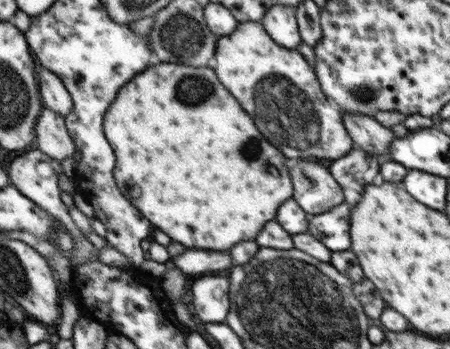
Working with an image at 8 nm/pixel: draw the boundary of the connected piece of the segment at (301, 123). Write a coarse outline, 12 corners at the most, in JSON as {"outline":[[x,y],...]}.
{"outline":[[239,22],[215,73],[287,159],[346,156],[340,107],[298,49]]}

